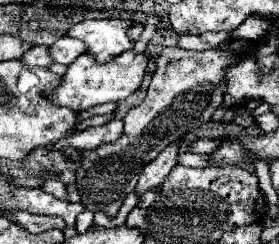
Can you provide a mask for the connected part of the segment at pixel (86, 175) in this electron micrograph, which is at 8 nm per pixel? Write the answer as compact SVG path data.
M165 48L161 52L147 96L125 116L125 132L121 138L103 144L97 150L81 152L81 166L76 176L85 210L103 210L107 216L115 216L125 196L135 190L143 164L151 162L165 146L211 120L215 108L223 104L223 76L227 74L227 64L231 64L231 60L235 60L235 54L229 50L193 52L183 48Z

